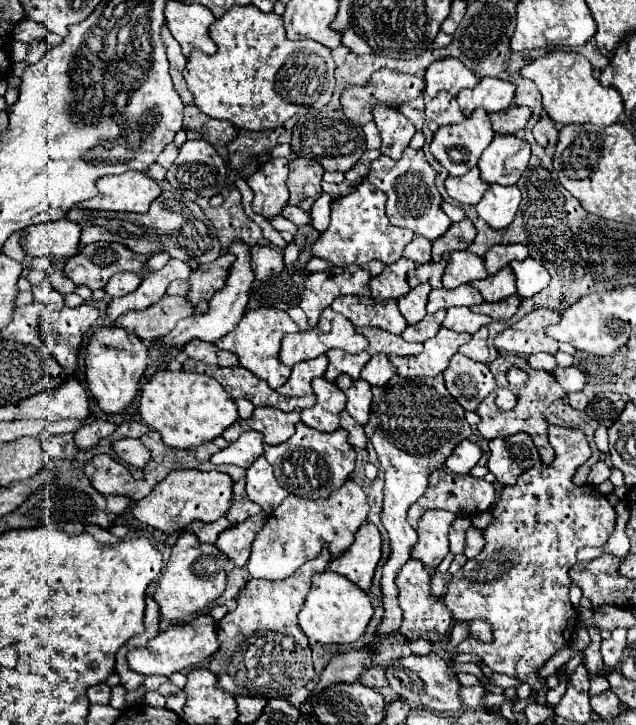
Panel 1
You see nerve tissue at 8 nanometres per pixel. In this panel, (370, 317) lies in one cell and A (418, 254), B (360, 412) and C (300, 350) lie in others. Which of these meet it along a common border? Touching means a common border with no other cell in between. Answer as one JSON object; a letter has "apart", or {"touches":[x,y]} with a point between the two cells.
{"A":"apart","B":"apart","C":{"touches":[343,314]}}

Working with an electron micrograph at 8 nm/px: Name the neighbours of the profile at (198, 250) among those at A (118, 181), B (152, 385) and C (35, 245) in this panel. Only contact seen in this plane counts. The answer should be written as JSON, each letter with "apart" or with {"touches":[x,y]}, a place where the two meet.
{"A":{"touches":[121,211]},"B":"apart","C":{"touches":[79,230]}}

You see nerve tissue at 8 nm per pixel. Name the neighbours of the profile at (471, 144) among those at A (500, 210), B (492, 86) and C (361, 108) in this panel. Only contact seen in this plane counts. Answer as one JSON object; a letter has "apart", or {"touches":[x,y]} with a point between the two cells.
{"A":"apart","B":{"touches":[477,108]},"C":"apart"}

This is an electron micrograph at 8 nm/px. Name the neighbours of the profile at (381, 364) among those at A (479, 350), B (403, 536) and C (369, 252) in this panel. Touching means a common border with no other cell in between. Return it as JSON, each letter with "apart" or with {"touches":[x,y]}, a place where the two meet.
{"A":"apart","B":{"touches":[383,384]},"C":"apart"}

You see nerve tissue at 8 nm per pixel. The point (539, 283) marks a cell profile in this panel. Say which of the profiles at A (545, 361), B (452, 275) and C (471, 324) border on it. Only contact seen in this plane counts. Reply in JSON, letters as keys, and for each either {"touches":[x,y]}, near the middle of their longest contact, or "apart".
{"A":"apart","B":"apart","C":"apart"}

